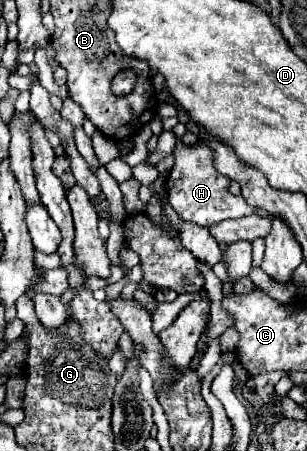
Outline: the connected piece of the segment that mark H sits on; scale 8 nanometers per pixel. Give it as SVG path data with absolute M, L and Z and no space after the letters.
M199 142L193 146L185 146L185 144L175 146L175 164L171 172L167 174L165 188L167 188L167 198L173 210L183 220L189 220L197 226L213 226L227 218L241 218L241 216L253 214L255 206L249 206L243 200L243 196L237 196L237 198L231 196L227 192L227 184L229 180L225 176L215 174L209 148L203 148L203 144Z

